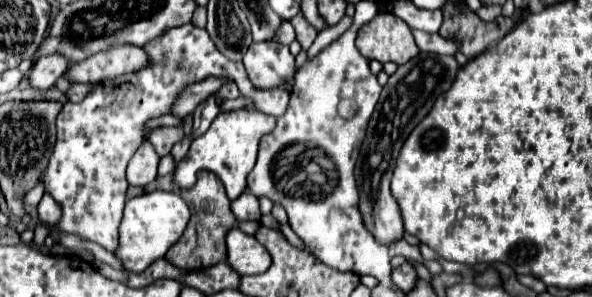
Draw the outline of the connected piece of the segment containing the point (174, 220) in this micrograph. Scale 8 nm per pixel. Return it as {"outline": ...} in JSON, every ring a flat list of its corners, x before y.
{"outline":[[152,191,140,197,128,199,124,207,124,217,120,223,120,245,116,255,122,259,128,271,142,273,154,261,162,259,166,251,184,235,188,221,190,221,190,209,178,193]]}

